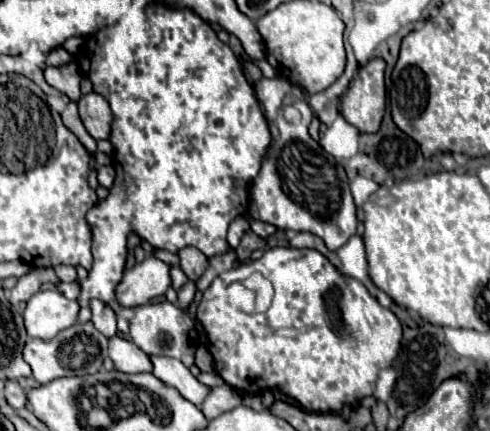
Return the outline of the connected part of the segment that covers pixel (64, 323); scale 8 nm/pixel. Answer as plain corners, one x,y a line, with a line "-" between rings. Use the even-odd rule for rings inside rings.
37,291
23,311
29,337
51,341
59,331
77,323
79,303
59,291

